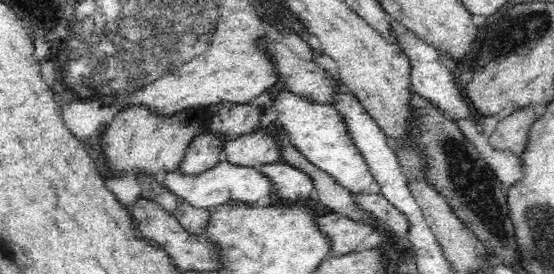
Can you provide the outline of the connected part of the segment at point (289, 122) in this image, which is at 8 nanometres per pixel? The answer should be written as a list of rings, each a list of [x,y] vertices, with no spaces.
[[[279,90],[272,105],[272,118],[283,125],[286,139],[301,155],[313,165],[325,171],[341,185],[354,194],[379,194],[379,184],[373,179],[367,162],[347,134],[341,115],[331,104],[307,101],[289,90]]]

